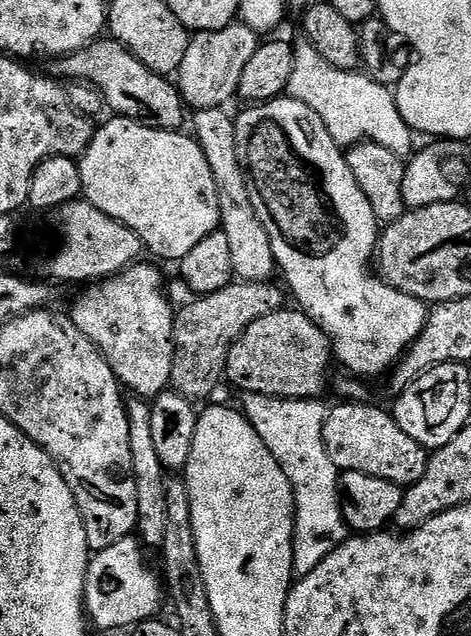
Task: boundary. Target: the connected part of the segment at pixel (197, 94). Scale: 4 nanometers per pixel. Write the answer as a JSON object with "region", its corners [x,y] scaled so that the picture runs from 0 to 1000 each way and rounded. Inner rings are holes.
{"region":[[[512,35],[493,36],[476,47],[406,55],[399,85],[391,85],[391,97],[382,97],[374,115],[374,137],[389,165],[403,168],[406,164],[412,173],[486,165],[486,157],[495,159],[505,149],[518,104],[527,104],[535,85],[544,85],[550,68],[550,52]]]}

